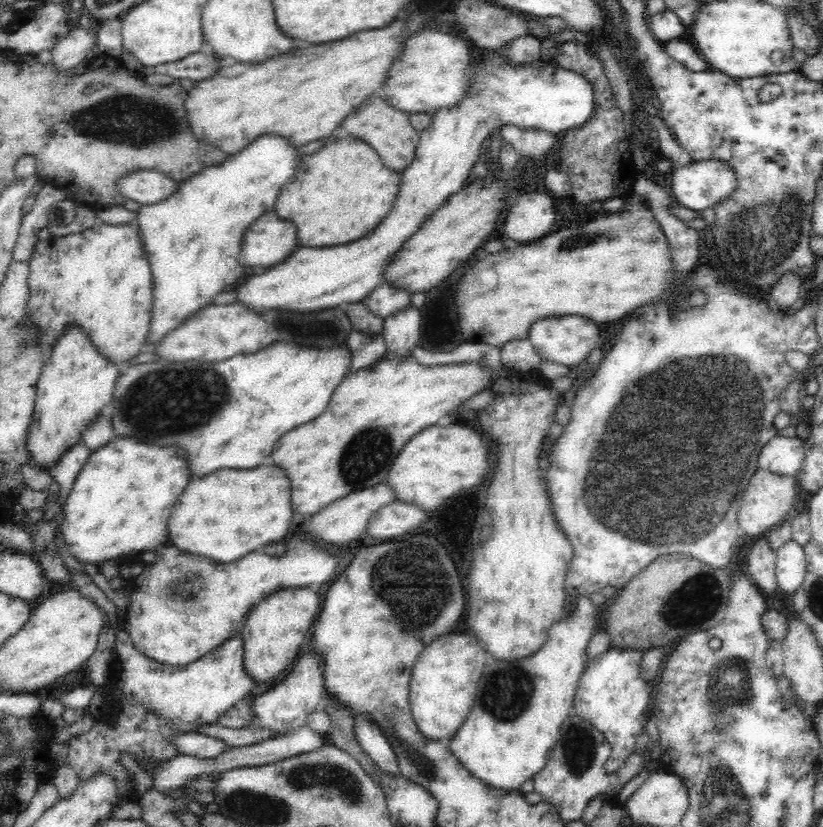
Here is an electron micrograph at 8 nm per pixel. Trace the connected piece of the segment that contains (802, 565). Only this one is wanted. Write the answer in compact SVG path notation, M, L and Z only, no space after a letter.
M794 539L785 542L776 552L775 571L778 588L793 594L803 583L807 560L803 546Z

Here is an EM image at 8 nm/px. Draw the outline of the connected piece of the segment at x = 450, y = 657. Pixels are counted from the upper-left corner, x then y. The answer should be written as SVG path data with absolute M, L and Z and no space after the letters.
M450 632L434 638L419 654L410 680L409 700L415 723L426 739L448 743L460 732L462 722L473 709L472 700L478 678L484 672L484 660L488 662L490 658L477 638Z

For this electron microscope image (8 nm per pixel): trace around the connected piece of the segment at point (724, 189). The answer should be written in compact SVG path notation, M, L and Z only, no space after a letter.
M691 160L685 166L673 165L673 179L670 191L681 206L698 212L712 212L724 200L728 200L737 188L735 170L730 163L716 160Z

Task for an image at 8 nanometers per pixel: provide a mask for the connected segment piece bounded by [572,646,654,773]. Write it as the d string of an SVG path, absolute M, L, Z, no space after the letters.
M610 646L594 660L589 660L579 678L572 714L590 722L602 732L612 751L604 768L613 773L623 766L624 760L635 752L638 735L645 731L646 719L650 717L650 700L653 702L654 682L643 682L640 678L640 664L643 652L632 648L622 649Z

